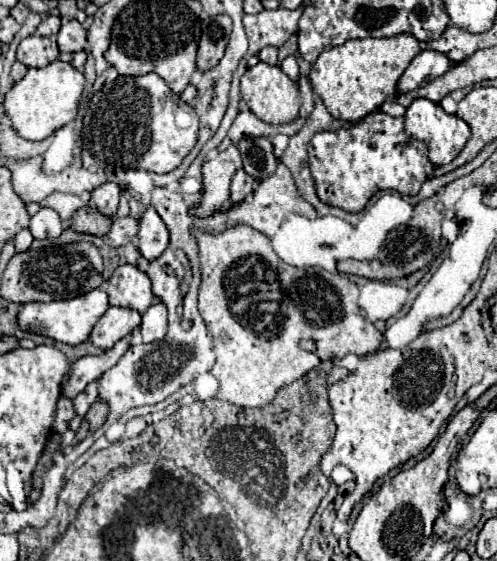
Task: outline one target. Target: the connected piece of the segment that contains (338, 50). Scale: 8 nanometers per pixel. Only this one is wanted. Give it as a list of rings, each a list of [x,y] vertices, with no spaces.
[[[412,34],[392,38],[358,38],[320,54],[310,70],[312,90],[322,98],[328,112],[346,122],[358,122],[366,114],[378,110],[382,102],[398,94],[398,80],[410,62],[422,52],[420,40]]]

